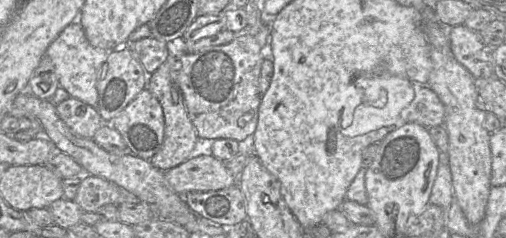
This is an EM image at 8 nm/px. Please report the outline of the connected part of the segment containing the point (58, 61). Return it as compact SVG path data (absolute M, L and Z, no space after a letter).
M79 18L67 25L60 34L49 44L45 56L53 63L59 85L64 88L71 97L75 97L95 108L98 99L96 81L102 64L112 51L95 48L86 38Z

